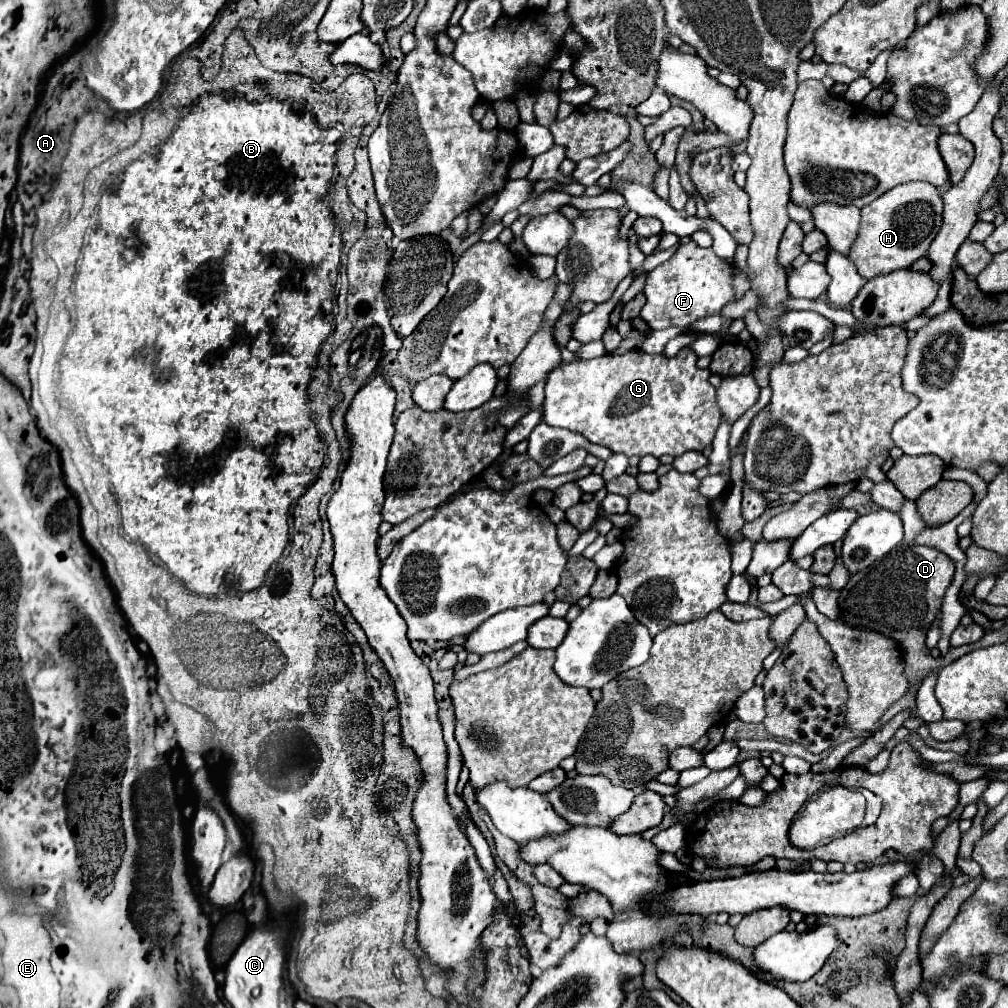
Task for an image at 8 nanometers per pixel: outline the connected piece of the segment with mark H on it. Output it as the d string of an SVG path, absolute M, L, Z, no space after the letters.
M909 182L891 188L865 208L861 208L861 224L857 240L847 258L857 266L859 274L871 280L877 274L889 274L899 268L909 268L917 258L927 254L941 228L941 192L925 182Z

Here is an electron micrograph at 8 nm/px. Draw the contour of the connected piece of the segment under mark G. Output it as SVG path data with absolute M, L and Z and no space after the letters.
M683 348L679 350L677 356L673 358L667 358L665 354L647 354L643 350L631 350L627 354L621 354L621 356L611 356L611 354L605 354L601 358L593 358L593 360L581 360L581 362L575 362L575 364L561 364L559 368L555 368L549 378L547 378L547 384L545 384L545 404L543 404L543 420L551 426L559 426L559 428L567 428L571 432L579 432L583 434L587 440L591 440L593 444L599 444L599 446L607 446L609 450L613 452L621 452L625 456L663 456L663 454L671 454L671 456L679 456L687 450L703 450L705 446L709 446L713 442L713 436L719 428L719 422L721 422L721 414L719 414L719 408L717 408L717 394L715 394L715 388L709 384L709 376L711 372L709 370L701 370L697 366L697 360L699 356L691 350L691 348Z

